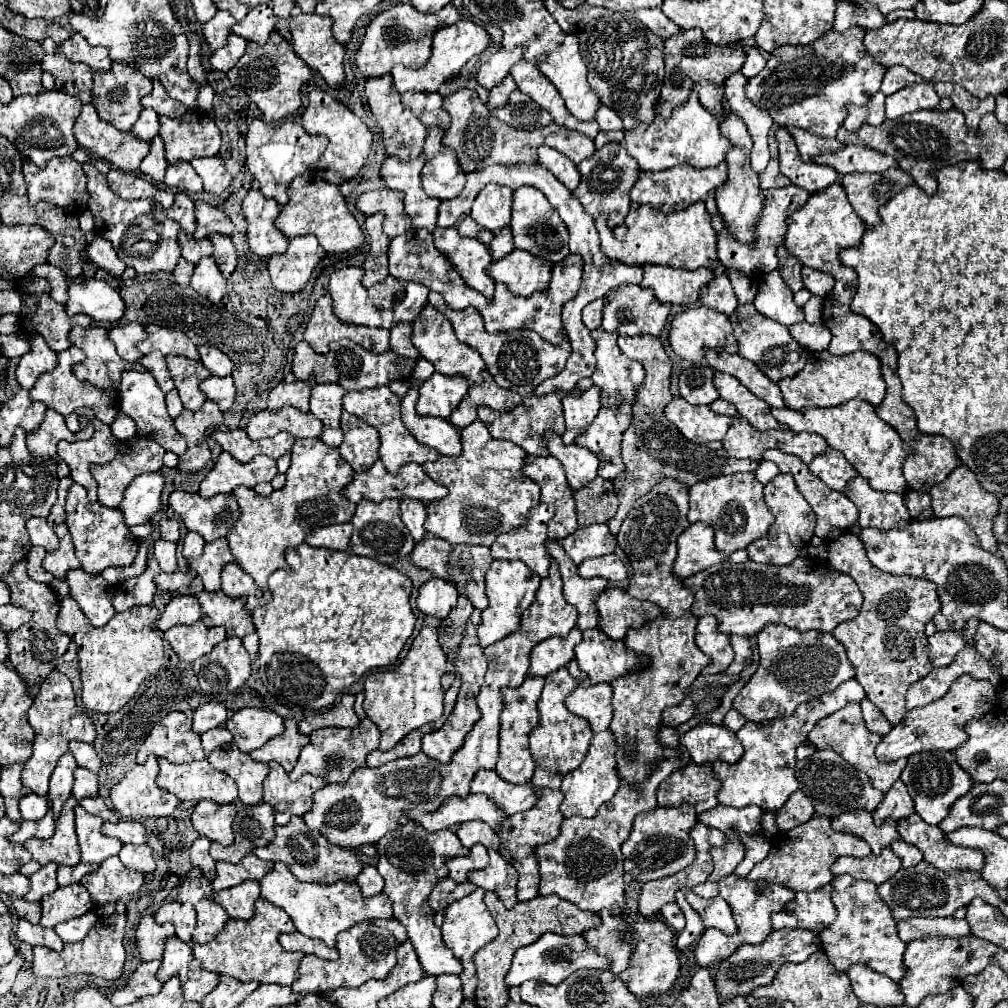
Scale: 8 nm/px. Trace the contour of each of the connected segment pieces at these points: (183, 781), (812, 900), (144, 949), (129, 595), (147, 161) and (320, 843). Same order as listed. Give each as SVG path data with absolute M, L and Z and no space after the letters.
M158 759L158 787L174 793L178 799L186 801L202 801L212 799L216 803L232 803L238 795L236 783L230 781L228 775L210 767L208 759L200 759L194 763L174 765L166 759Z
M832 885L820 887L812 893L796 893L796 897L786 903L780 913L772 915L772 927L782 929L808 929L812 933L820 933L836 919L834 903L832 903Z
M146 915L140 919L140 925L136 929L136 947L140 951L142 961L154 961L162 959L164 941L174 935L174 925L156 925L154 917Z
M148 557L148 567L140 577L122 581L114 595L114 609L126 611L134 605L152 605L152 597L156 593L154 577L160 573L160 567L154 557Z
M154 137L150 143L150 153L142 159L138 171L156 183L162 183L166 167L168 167L168 163L164 159L164 143L160 137Z
M298 815L290 819L288 825L284 827L276 825L274 829L276 829L274 841L268 843L266 847L256 847L254 855L260 857L262 861L272 861L272 863L282 861L298 881L318 881L318 883L334 883L340 879L354 881L364 867L362 863L358 863L354 851L332 845L324 835L306 827L304 819Z

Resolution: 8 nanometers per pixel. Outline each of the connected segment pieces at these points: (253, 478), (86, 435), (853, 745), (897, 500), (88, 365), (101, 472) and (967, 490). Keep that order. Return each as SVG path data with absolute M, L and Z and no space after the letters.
M222 451L214 469L200 483L202 497L214 497L218 493L230 493L238 485L254 487L262 481L272 481L278 473L276 461L266 455L256 455L250 463L236 461L230 453Z
M48 409L38 431L28 433L26 443L28 443L28 451L34 451L34 455L38 455L40 459L56 459L58 441L83 441L90 439L93 433L92 425L73 433L66 427L66 421L62 415Z
M848 703L846 707L842 707L842 711L836 711L824 719L820 719L814 729L808 735L808 741L812 745L816 745L818 749L832 749L838 755L844 757L846 763L850 763L854 769L866 773L870 777L870 783L880 789L880 791L888 791L900 777L902 769L906 767L906 763L882 763L874 757L874 749L880 743L880 735L878 733L870 733L870 729L866 727L864 719L862 719L862 711L860 711L860 703Z
M854 477L842 493L860 509L860 527L890 531L904 529L912 521L902 495L876 491L862 477Z
M74 327L70 331L70 341L86 353L86 359L74 365L74 375L78 379L88 379L96 387L106 389L112 397L116 397L120 387L120 373L134 369L134 365L116 353L116 347L106 337L106 329L94 327L92 331Z
M132 437L128 443L124 443L118 449L118 455L110 461L110 463L102 463L102 465L94 465L92 467L92 475L98 483L98 501L106 507L116 507L122 501L122 493L124 489L134 481L134 477L142 475L142 473L156 473L162 467L162 455L164 455L164 447L154 443L152 439L142 439L142 437Z
M964 465L956 467L942 483L938 483L938 485L934 485L934 489L930 489L930 497L932 497L934 517L950 517L950 515L962 517L976 533L980 545L990 553L998 553L996 537L992 533L992 519L998 511L998 499L994 493L988 493L986 489L980 487L980 483L976 481L976 477L970 469L966 469Z

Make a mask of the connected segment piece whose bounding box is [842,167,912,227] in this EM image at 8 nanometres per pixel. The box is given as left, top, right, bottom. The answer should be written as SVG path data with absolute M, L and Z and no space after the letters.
M890 167L884 173L852 173L844 175L842 187L850 199L850 205L866 225L878 225L878 207L888 203L898 191L908 187L912 177L900 167Z

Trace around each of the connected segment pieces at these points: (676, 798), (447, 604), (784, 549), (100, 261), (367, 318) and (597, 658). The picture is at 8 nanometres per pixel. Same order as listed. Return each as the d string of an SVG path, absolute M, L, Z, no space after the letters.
M688 763L686 767L676 769L668 779L664 779L656 795L658 805L662 807L680 807L682 803L690 803L700 815L718 805L718 789L720 783L712 777L712 763Z
M434 577L420 587L416 605L424 615L444 619L458 605L458 591L452 583Z
M780 473L768 485L764 485L764 501L766 501L768 509L772 511L772 515L776 517L776 521L762 539L758 539L758 541L750 543L750 547L746 547L748 557L754 563L766 563L766 565L792 563L798 557L800 549L806 547L810 543L810 539L814 537L816 515L810 509L808 501L798 493L796 483L788 473Z
M96 237L96 239L88 245L88 257L90 257L90 261L92 261L98 269L106 271L106 273L112 275L112 277L122 277L122 273L124 273L124 269L126 269L126 265L124 265L124 263L118 259L118 255L114 253L112 243L110 243L108 239L104 239L104 237Z
M344 267L330 275L328 293L334 301L334 315L342 321L390 329L394 325L394 311L384 311L384 283L376 283L372 289L366 289L362 287L360 279L362 279L360 267Z
M586 629L584 641L574 651L580 671L586 673L594 685L602 681L610 683L616 677L650 667L650 659L646 659L646 655L626 651L624 641L614 641L600 629Z

